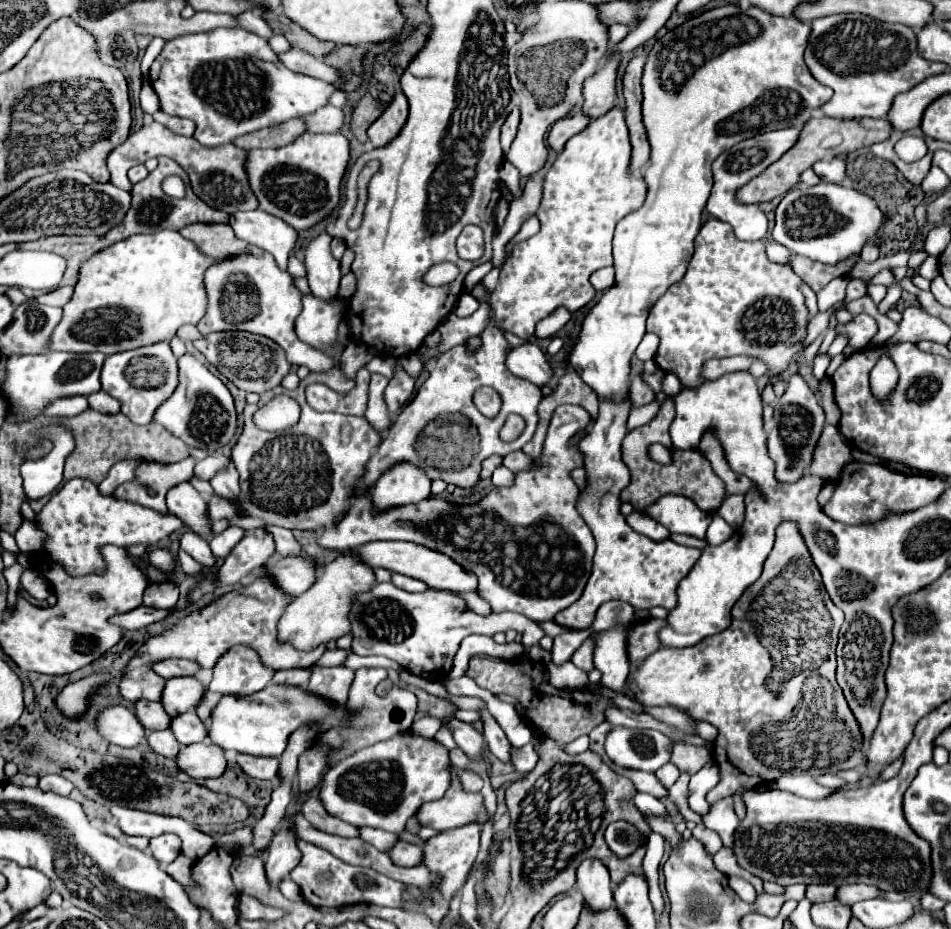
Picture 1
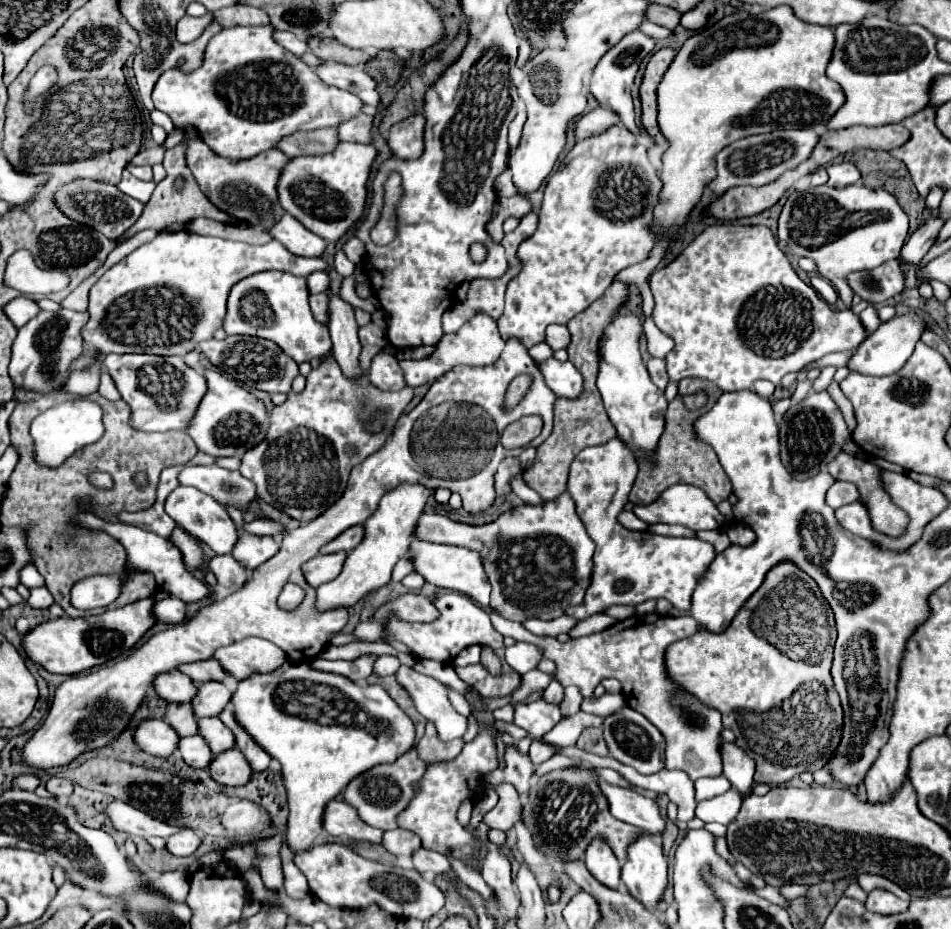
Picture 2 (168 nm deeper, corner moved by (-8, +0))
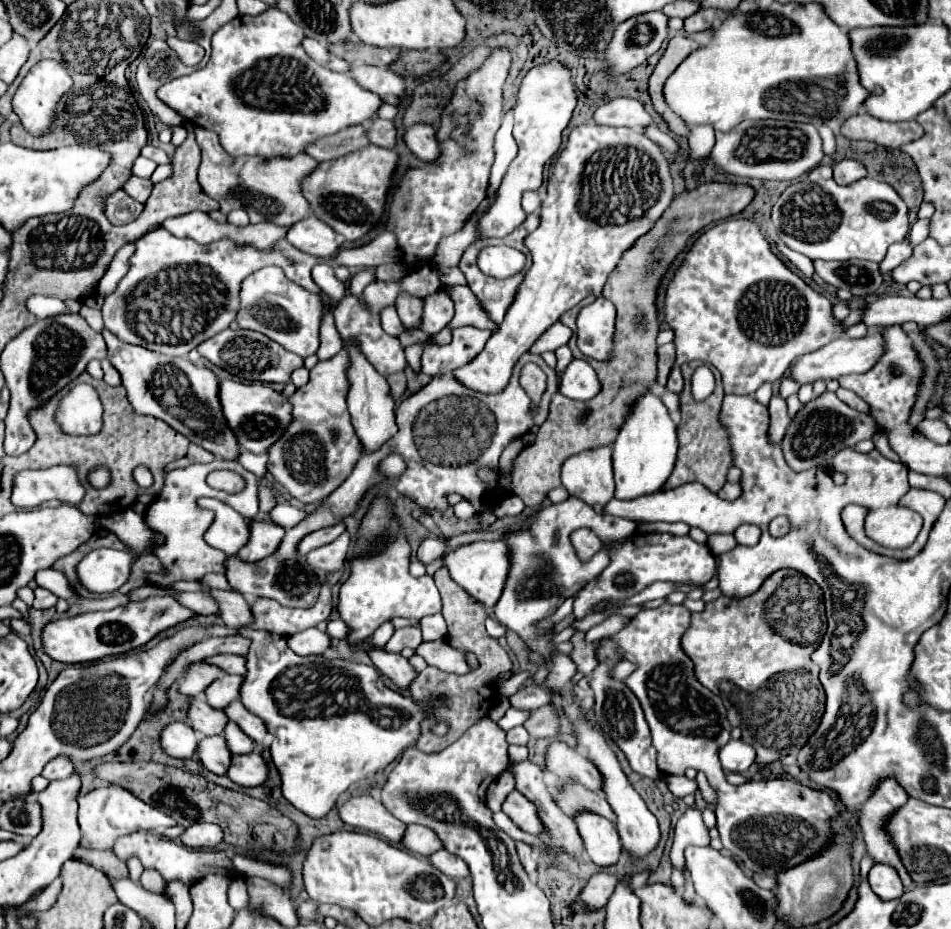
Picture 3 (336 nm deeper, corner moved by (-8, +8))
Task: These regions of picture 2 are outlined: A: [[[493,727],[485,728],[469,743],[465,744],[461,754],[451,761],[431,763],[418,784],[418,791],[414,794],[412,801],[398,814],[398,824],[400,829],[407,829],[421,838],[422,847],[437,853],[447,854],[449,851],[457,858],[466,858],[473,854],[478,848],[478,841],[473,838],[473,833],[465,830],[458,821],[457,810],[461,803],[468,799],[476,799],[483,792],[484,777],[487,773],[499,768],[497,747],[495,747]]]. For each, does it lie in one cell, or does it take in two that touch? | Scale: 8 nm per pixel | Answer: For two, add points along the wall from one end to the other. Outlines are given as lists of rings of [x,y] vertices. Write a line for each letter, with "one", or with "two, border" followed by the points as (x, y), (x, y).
A: one

